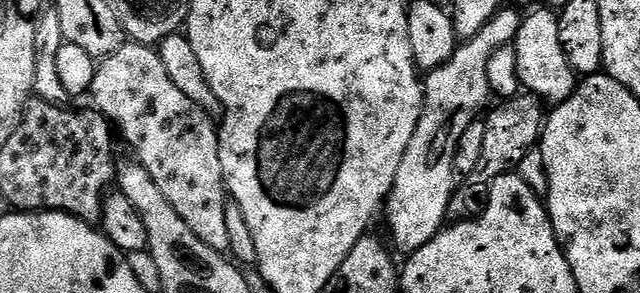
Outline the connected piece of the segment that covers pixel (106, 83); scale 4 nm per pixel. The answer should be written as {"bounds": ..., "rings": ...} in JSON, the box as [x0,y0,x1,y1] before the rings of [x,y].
{"bounds":[90,43,228,253],"rings":[[[124,43],[98,65],[90,95],[96,111],[119,126],[135,151],[136,163],[148,172],[184,224],[214,252],[228,253],[227,189],[221,177],[218,129],[212,117],[171,82],[160,53],[150,45]]]}

